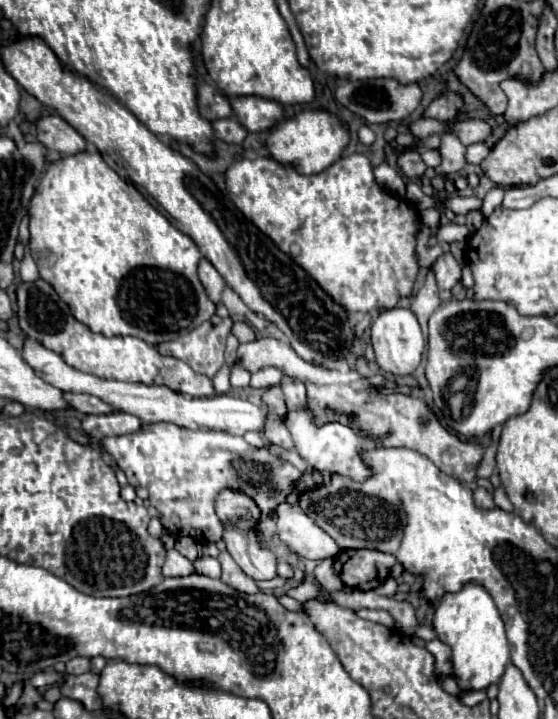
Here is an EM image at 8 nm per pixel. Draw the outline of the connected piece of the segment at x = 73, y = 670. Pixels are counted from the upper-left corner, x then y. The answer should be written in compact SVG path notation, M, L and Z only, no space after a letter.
M72 658L66 664L66 672L68 674L84 674L90 670L90 658Z

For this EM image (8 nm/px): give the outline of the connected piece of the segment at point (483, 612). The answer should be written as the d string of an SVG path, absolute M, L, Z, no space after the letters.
M468 582L462 590L444 594L436 606L432 624L436 636L452 648L454 676L462 690L488 688L502 678L506 664L510 662L510 646L504 620L484 586Z

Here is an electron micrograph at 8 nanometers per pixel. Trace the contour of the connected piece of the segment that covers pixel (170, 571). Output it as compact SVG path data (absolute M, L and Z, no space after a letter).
M170 548L166 554L166 564L162 568L164 576L190 576L194 574L194 564L182 556L178 550Z

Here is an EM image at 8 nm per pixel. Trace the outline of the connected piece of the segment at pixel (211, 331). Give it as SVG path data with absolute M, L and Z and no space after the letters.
M212 316L192 332L172 342L162 342L156 348L160 354L168 354L184 360L194 372L212 378L224 364L226 336L232 328L232 318Z

